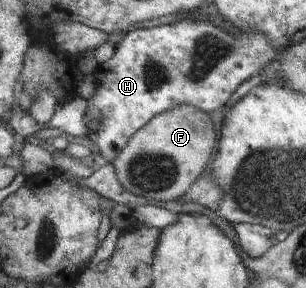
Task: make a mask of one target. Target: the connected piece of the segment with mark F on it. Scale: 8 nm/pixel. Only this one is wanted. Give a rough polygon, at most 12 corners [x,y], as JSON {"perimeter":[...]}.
{"perimeter":[[179,103],[111,163],[149,204],[180,200],[217,144],[209,113]]}

